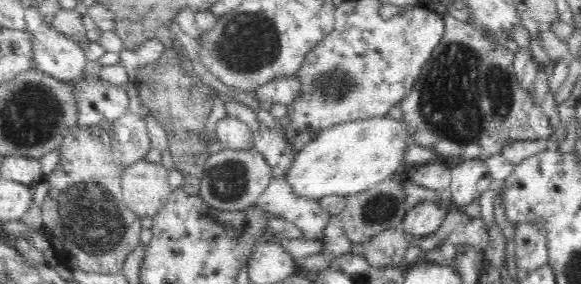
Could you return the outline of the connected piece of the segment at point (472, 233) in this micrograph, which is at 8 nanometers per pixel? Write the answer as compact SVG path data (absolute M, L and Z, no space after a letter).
M454 210L449 212L434 233L425 238L408 237L408 241L413 246L419 246L423 252L431 250L443 242L450 242L454 245L467 244L483 251L489 237L488 230L480 217L471 218L465 214L464 210Z

